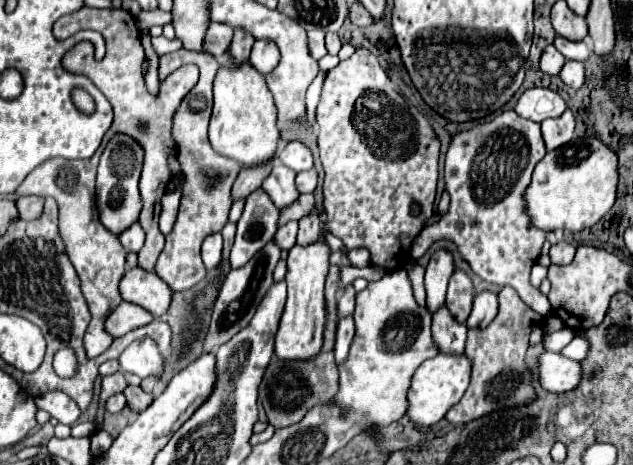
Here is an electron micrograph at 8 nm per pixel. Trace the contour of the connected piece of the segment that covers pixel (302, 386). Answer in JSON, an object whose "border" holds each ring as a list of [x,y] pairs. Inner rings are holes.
{"border":[[[330,266],[328,278],[326,278],[326,328],[324,328],[324,344],[322,350],[308,360],[276,360],[276,356],[270,360],[262,384],[258,388],[258,400],[262,402],[268,422],[274,428],[284,428],[300,422],[304,414],[314,408],[316,404],[328,402],[339,386],[339,371],[334,364],[334,334],[336,334],[338,316],[336,314],[336,290],[338,290],[338,266]],[[332,328],[332,338],[330,338]]]}

